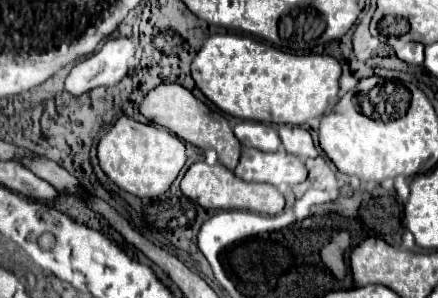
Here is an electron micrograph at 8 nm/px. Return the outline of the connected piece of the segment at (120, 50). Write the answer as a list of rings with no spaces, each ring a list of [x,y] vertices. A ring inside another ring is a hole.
[[[110,38],[100,52],[76,62],[66,78],[66,90],[80,96],[96,86],[114,86],[128,72],[128,60],[134,56],[134,44],[128,38]]]

